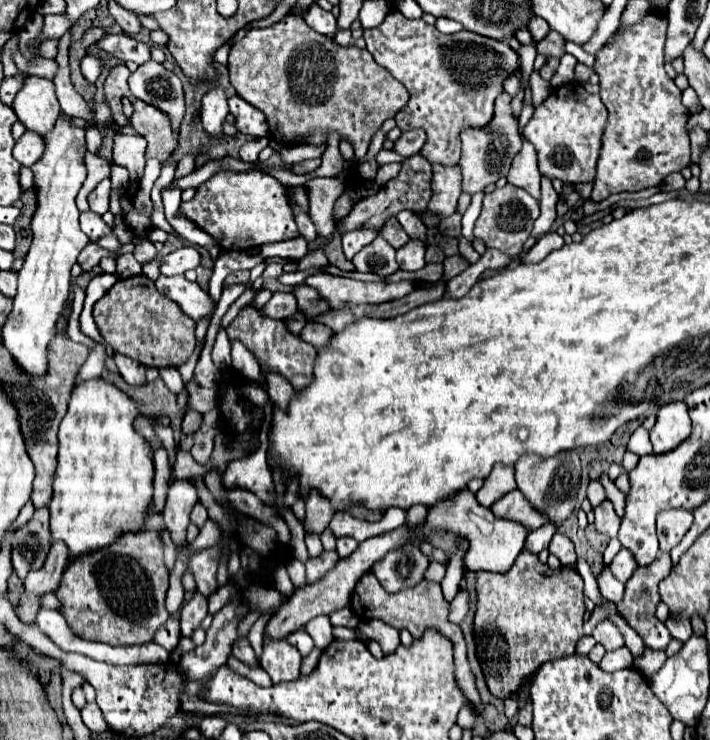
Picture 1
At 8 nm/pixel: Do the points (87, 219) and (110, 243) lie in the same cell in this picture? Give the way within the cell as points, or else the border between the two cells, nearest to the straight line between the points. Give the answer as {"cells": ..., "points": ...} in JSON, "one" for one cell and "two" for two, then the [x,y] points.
{"cells":"two","points":[[96,242],[102,236],[105,236],[113,232]]}

